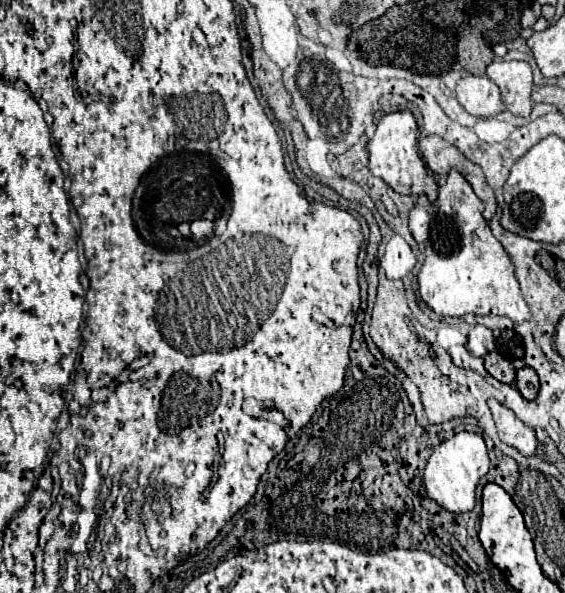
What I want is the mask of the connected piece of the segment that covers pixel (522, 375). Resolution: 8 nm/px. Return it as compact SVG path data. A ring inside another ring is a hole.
M523 367L523 369L517 371L517 381L515 381L515 385L517 385L517 389L521 391L521 395L523 395L527 401L535 399L537 393L539 393L539 377L537 377L537 373L535 373L531 367Z

